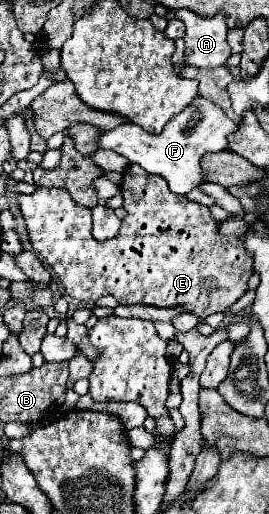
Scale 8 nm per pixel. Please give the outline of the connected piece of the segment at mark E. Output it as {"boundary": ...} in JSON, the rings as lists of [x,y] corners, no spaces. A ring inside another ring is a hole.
{"boundary":[[[129,165],[123,173],[121,193],[125,199],[127,217],[121,221],[119,235],[109,241],[95,241],[91,237],[89,209],[75,205],[69,193],[63,189],[37,189],[33,195],[17,195],[21,213],[29,227],[29,239],[33,249],[49,263],[49,267],[61,279],[65,293],[77,301],[95,301],[103,295],[113,295],[119,303],[143,303],[153,307],[183,307],[197,317],[227,311],[247,291],[247,281],[253,273],[253,257],[243,245],[241,237],[219,235],[219,223],[211,217],[211,209],[189,201],[187,197],[175,197],[169,193],[163,179],[149,175],[139,165]]]}

